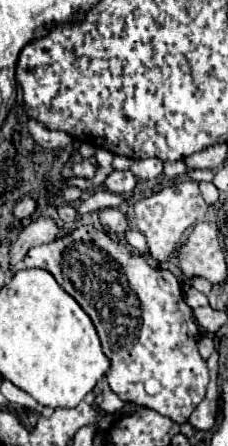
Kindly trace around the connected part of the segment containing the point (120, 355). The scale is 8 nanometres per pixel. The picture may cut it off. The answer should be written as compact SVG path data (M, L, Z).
M91 225L75 227L71 233L59 237L53 243L31 247L25 255L25 267L39 267L49 271L63 287L63 291L67 291L91 317L101 339L103 353L111 361L107 383L113 393L117 393L123 401L151 407L161 415L175 419L175 423L187 423L195 407L205 397L209 369L207 361L197 351L199 327L193 321L193 311L185 303L181 285L173 273L167 269L151 267L143 255L133 255L127 245L113 241L109 233Z

